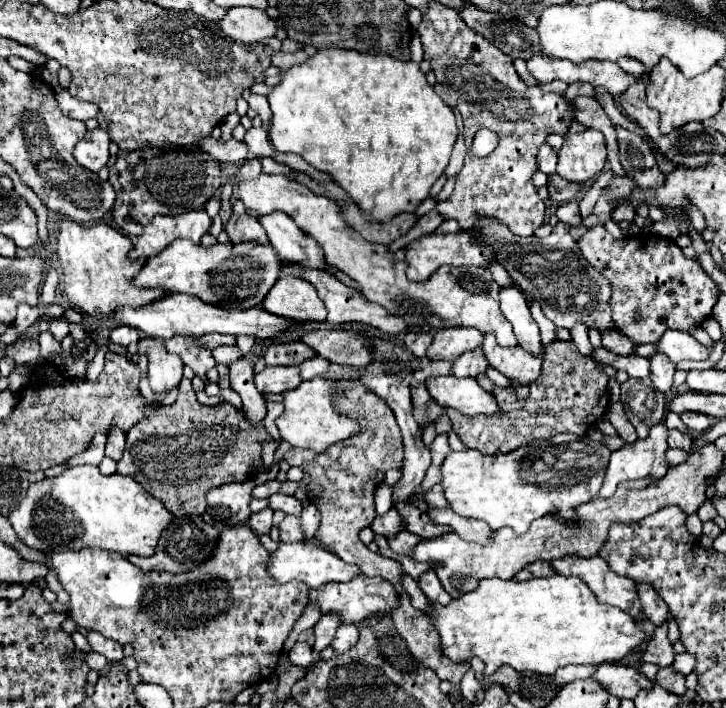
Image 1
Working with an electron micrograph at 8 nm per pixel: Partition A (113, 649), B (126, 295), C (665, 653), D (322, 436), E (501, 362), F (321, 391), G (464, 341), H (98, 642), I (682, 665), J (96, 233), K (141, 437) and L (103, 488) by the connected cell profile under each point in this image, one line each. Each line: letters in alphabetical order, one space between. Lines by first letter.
A H
B J
C
D F
E
G
I
K
L

